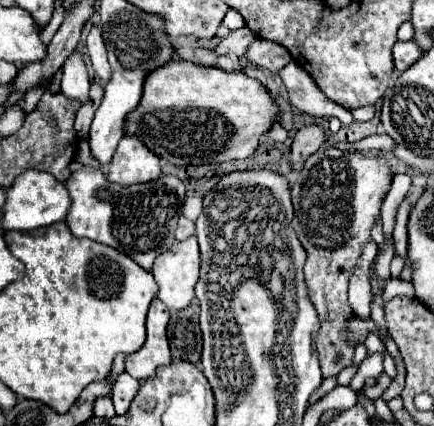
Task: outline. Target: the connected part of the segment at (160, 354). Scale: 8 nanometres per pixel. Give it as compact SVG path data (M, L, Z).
M155 299L147 313L147 341L145 345L125 357L125 371L143 381L155 377L155 369L171 363L171 351L167 341L167 323L169 311L167 307Z

